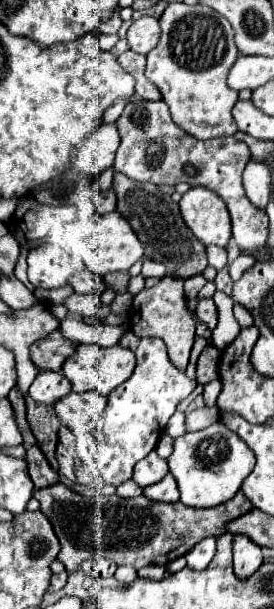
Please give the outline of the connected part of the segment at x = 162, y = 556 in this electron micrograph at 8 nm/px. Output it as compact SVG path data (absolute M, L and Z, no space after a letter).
M62 482L44 490L34 490L34 498L40 502L40 510L54 526L62 546L58 560L68 572L76 572L80 562L90 558L108 558L118 566L126 564L136 570L148 564L166 566L178 556L188 554L200 540L224 534L228 522L252 510L252 502L242 492L236 492L232 500L216 508L188 508L180 502L154 502L146 496L118 498L114 494L104 498L88 498L76 494Z

